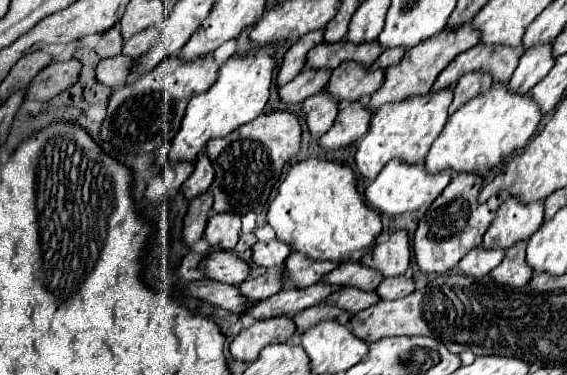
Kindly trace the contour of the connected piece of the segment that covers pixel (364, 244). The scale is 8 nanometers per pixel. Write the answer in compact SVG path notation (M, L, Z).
M307 158L295 164L283 184L279 194L269 206L267 222L275 230L277 240L289 244L293 252L301 252L311 260L331 260L331 262L355 262L353 254L371 248L373 240L381 232L379 214L365 206L353 178L353 170L345 164Z

